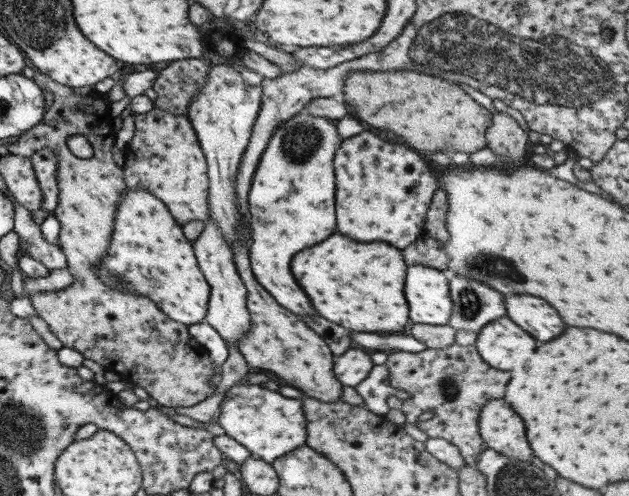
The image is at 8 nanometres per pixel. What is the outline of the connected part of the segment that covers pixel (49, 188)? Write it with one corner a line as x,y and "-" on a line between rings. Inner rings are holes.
49,148
37,150
30,158
42,193
42,210
53,214
58,204
57,158

